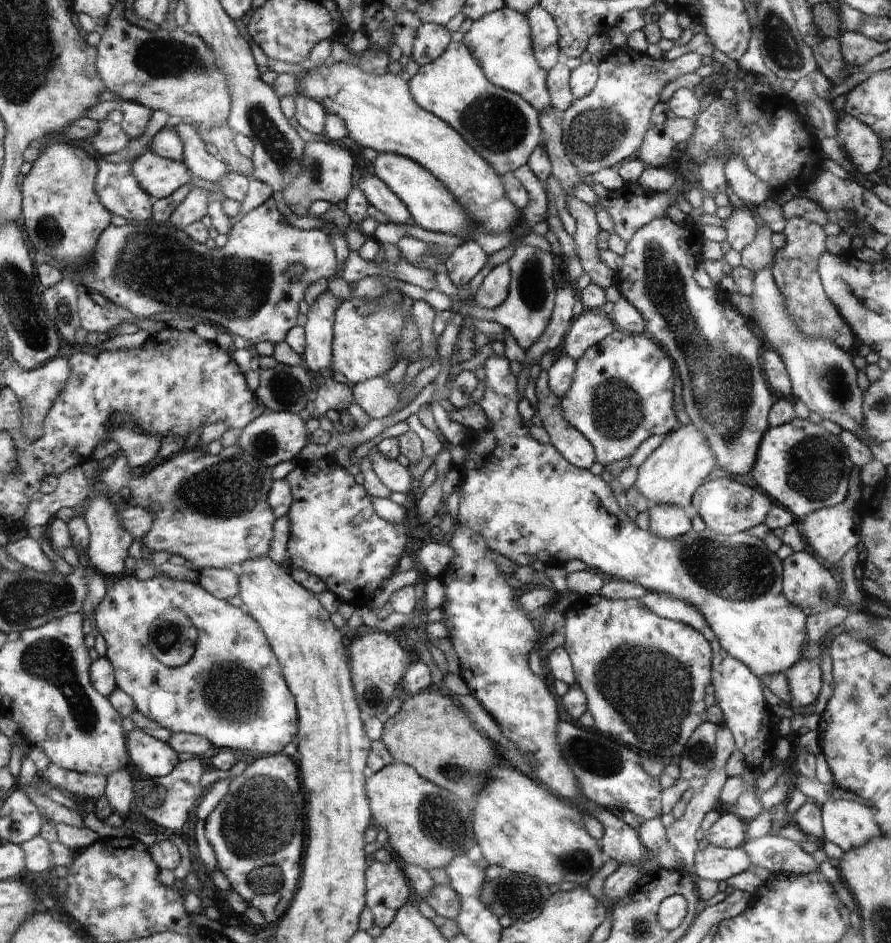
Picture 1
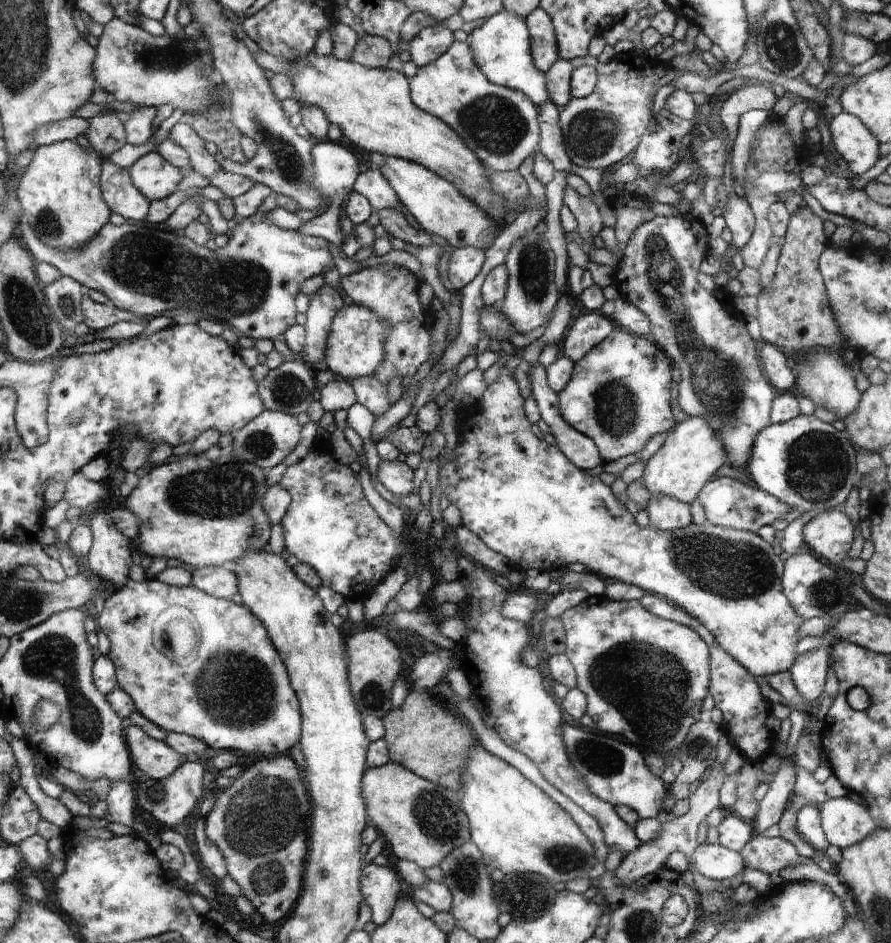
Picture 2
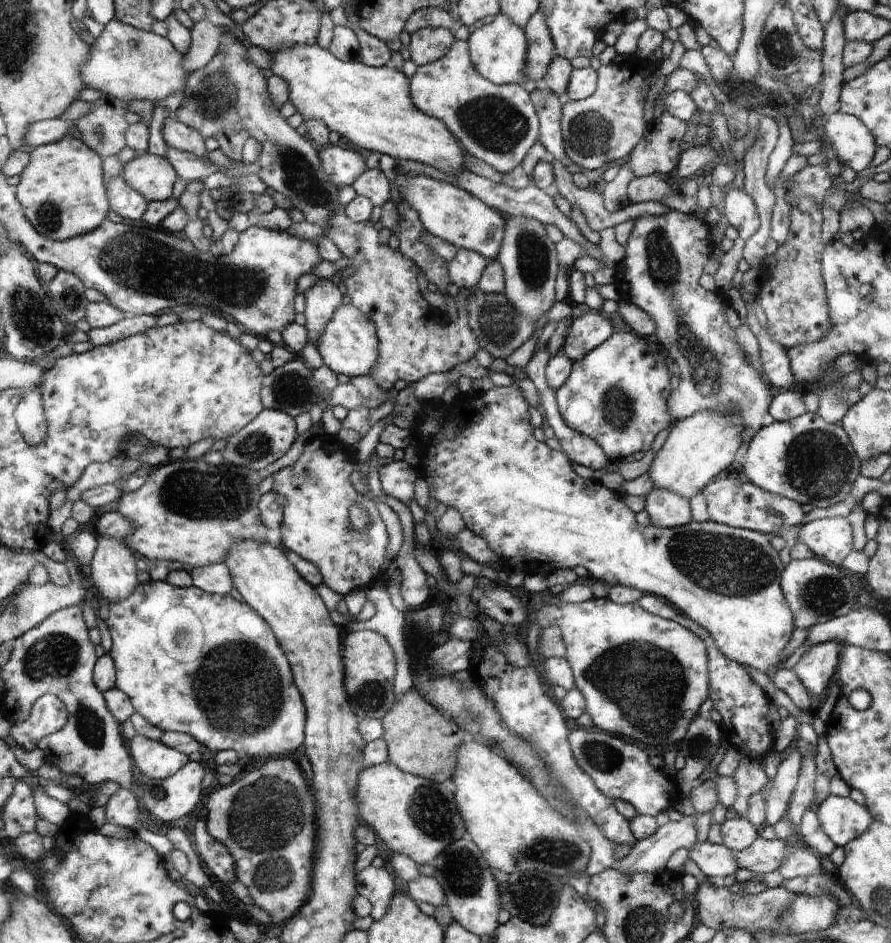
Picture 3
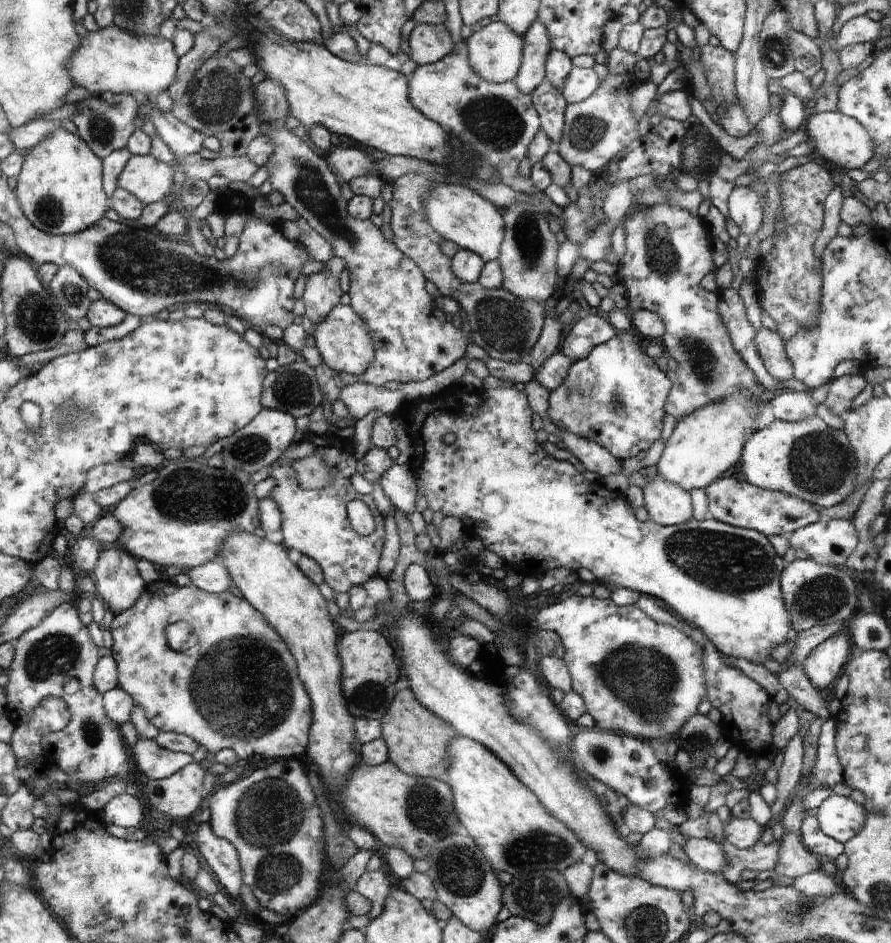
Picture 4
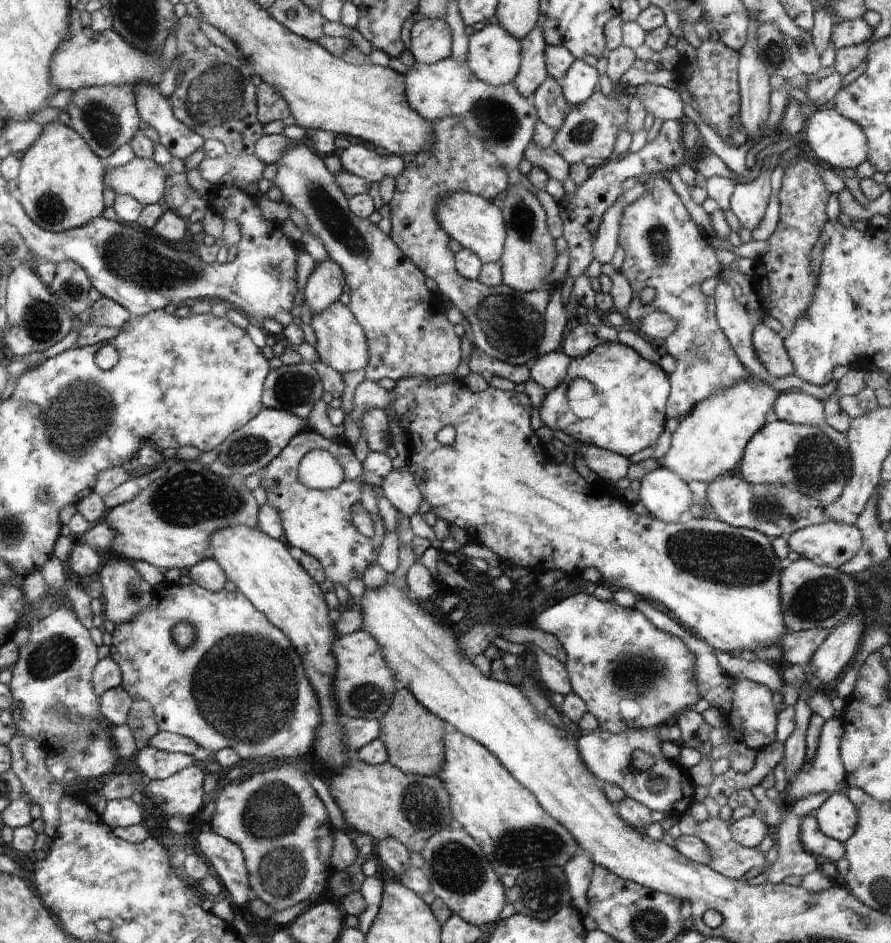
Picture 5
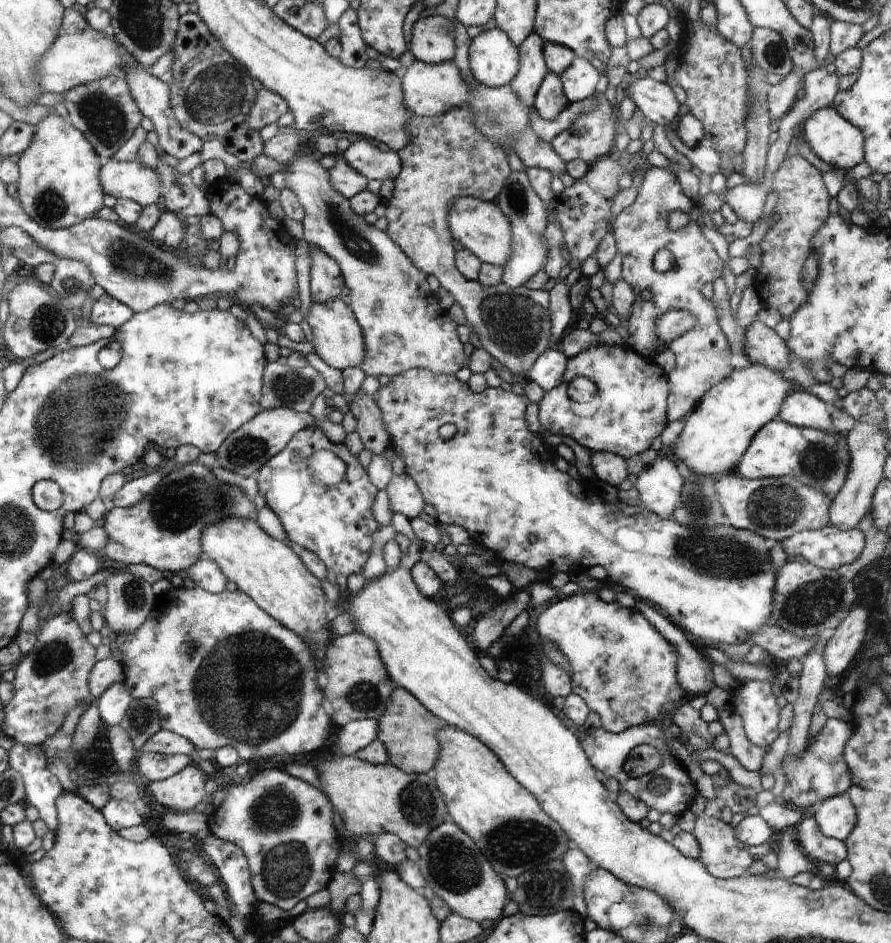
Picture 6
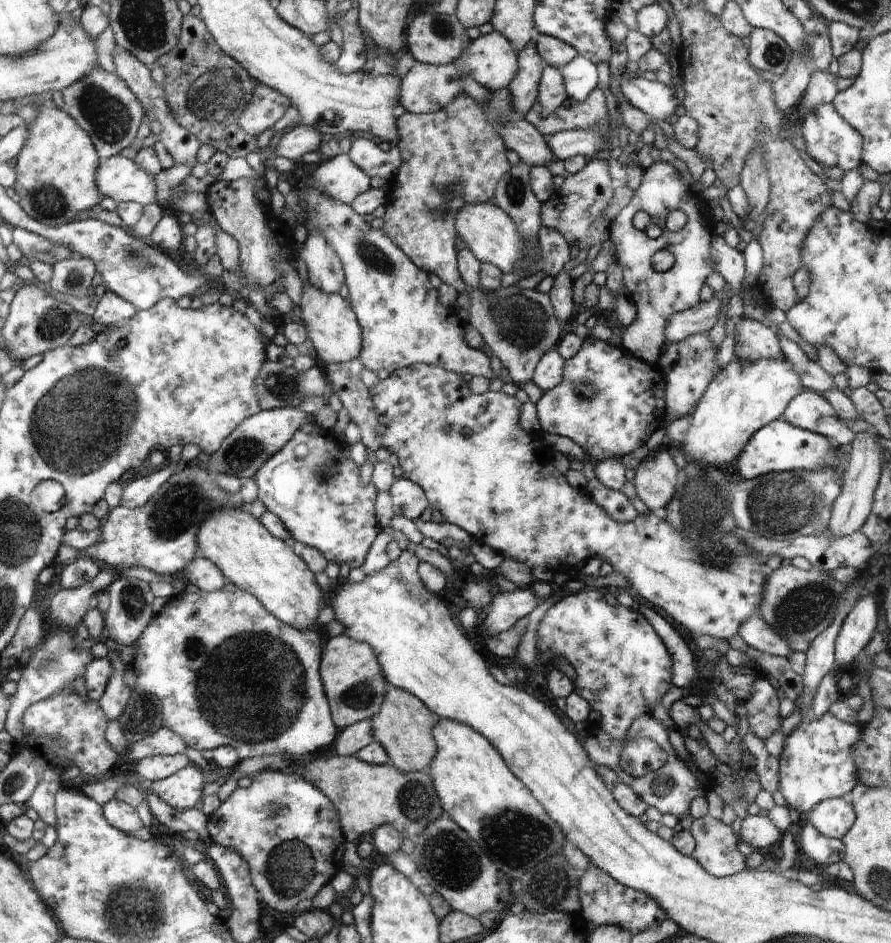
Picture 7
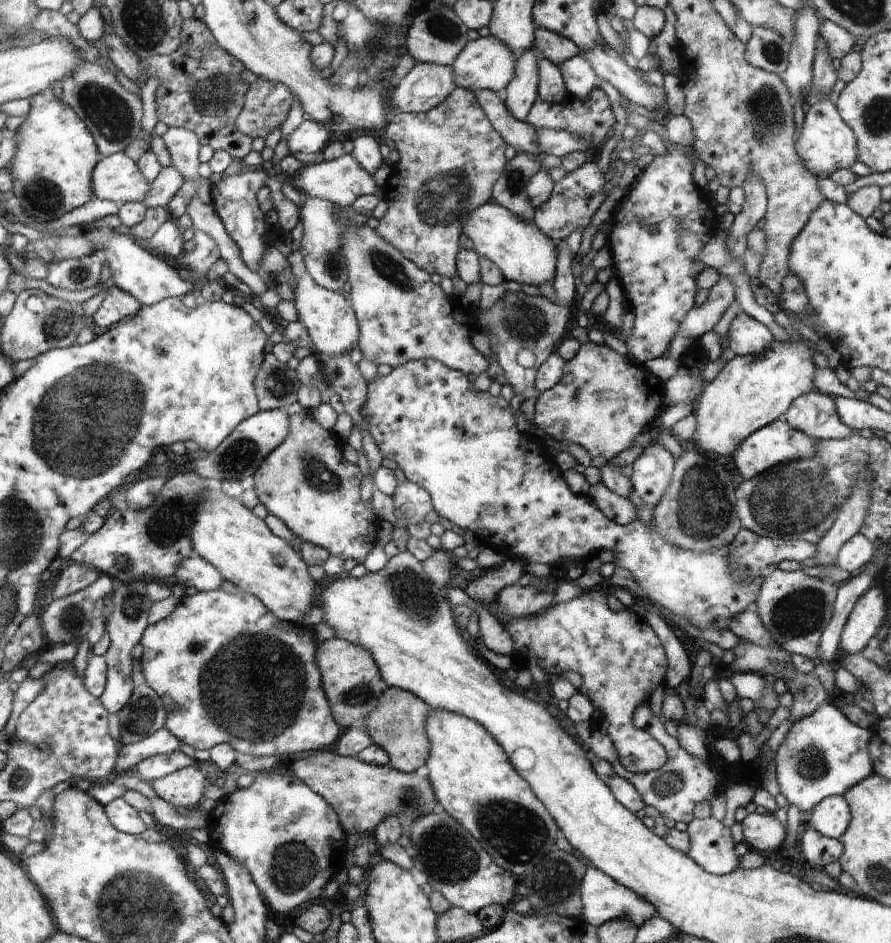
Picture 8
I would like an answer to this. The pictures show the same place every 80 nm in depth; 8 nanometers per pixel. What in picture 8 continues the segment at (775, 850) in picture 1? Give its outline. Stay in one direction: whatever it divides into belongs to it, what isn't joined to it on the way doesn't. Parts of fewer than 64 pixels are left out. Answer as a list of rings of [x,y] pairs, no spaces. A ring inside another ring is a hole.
[[[714,817],[693,819],[686,828],[690,836],[688,855],[712,875],[726,875],[740,867],[731,830]]]

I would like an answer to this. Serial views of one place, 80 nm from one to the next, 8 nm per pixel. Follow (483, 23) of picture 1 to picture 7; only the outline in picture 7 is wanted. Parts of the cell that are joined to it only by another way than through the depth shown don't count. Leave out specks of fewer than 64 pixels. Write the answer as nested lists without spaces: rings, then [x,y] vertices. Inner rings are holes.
[[[495,29],[470,41],[462,60],[456,65],[461,72],[470,74],[488,91],[509,88],[520,72],[520,60],[513,44]]]

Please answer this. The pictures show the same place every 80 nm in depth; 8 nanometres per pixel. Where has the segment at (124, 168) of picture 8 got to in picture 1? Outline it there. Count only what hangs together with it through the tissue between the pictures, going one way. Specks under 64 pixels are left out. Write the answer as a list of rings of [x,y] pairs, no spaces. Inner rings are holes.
[[[148,151],[142,153],[131,166],[134,178],[152,200],[170,197],[181,186],[192,184],[192,172],[183,160],[170,160]]]

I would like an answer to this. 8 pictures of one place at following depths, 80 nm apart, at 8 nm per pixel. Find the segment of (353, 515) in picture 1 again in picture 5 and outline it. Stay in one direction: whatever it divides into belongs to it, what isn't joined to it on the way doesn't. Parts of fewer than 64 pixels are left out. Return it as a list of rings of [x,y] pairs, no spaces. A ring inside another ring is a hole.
[[[305,428],[293,441],[286,446],[284,452],[274,458],[265,467],[261,475],[261,485],[266,488],[268,503],[276,508],[283,529],[283,540],[289,548],[299,548],[304,555],[316,558],[326,579],[334,586],[341,584],[344,588],[356,578],[362,579],[366,570],[378,562],[380,544],[384,544],[386,528],[376,506],[376,494],[362,478],[362,464],[358,462],[356,452],[352,452],[340,439],[326,439],[317,431]],[[312,450],[324,450],[340,462],[344,470],[344,480],[331,490],[310,489],[300,483],[297,471],[300,460]],[[352,506],[360,506],[370,514],[374,524],[375,534],[372,538],[362,536],[354,524],[349,521]]]

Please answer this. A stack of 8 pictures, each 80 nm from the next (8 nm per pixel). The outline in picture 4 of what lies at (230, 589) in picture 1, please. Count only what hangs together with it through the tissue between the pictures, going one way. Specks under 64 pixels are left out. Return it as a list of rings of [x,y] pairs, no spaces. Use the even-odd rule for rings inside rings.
[[[217,559],[196,566],[187,576],[198,589],[212,594],[226,592],[232,584],[228,570]]]

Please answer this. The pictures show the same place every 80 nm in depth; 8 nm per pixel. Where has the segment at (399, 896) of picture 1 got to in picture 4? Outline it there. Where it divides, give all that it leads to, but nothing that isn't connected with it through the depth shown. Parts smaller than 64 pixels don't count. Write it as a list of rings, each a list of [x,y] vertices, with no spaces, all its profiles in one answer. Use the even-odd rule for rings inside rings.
[[[382,870],[376,872],[364,872],[358,880],[356,891],[362,894],[367,900],[370,900],[370,912],[368,918],[370,921],[380,917],[385,910],[385,902],[389,898],[388,878],[382,874]]]

